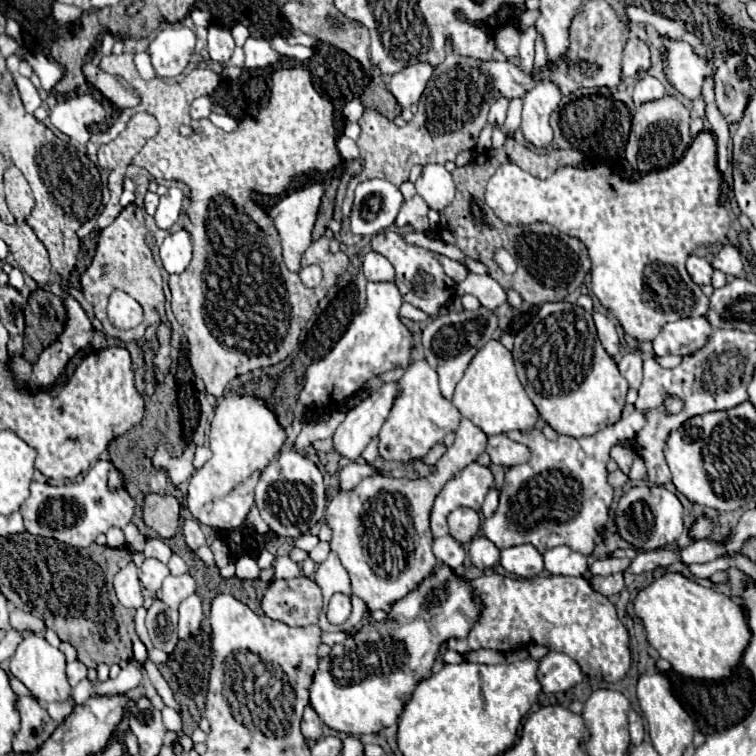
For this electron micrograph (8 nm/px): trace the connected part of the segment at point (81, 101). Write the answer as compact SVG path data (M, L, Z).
M79 94L55 104L55 108L51 108L49 120L71 140L87 144L91 138L89 128L107 122L109 114L91 94Z

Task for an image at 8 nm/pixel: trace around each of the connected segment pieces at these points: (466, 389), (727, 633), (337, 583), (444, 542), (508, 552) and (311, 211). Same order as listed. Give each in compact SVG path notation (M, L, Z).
M489 340L481 348L481 352L475 354L469 368L465 370L465 376L459 380L451 402L457 406L463 418L469 418L487 436L511 430L533 430L539 420L535 404L531 402L523 384L517 378L511 352L497 340Z
M663 574L661 578L653 580L645 590L641 590L637 594L635 612L643 620L651 646L659 652L661 658L671 662L675 672L679 672L687 678L697 678L697 680L729 678L733 674L733 670L737 668L737 664L741 662L743 652L751 640L747 616L739 604L735 604L725 594L715 592L713 588L699 586L697 582L693 582L681 574Z
M329 552L327 560L323 564L317 566L313 580L317 582L317 586L323 592L323 604L329 604L329 598L335 592L349 592L349 580L347 580L347 572L339 562L339 556L335 552Z
M443 536L443 538L437 538L433 542L433 554L437 558L437 564L445 564L453 570L461 568L463 560L465 560L465 550L461 544L457 544L451 536Z
M521 544L501 550L501 566L515 576L533 578L543 572L543 556L531 544Z
M307 180L301 188L293 190L291 194L287 194L285 198L281 198L269 212L269 216L273 218L277 230L279 230L279 236L281 236L281 246L283 246L283 258L285 258L285 264L289 270L301 270L299 266L299 260L301 260L301 254L303 250L311 244L311 230L313 230L313 224L315 224L315 218L317 218L317 210L319 210L319 202L321 202L321 196L325 192L325 184L323 180Z

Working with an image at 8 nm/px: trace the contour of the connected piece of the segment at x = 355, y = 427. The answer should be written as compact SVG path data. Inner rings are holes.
M397 382L383 384L373 390L363 402L359 402L353 410L347 412L345 420L333 434L335 450L349 460L357 460L365 446L375 438L387 420L395 398L399 396Z

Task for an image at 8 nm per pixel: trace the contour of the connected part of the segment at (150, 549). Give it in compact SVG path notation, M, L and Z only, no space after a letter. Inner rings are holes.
M149 538L143 554L145 554L147 558L157 558L157 560L161 560L161 562L167 564L173 552L171 552L171 548L169 548L163 540L153 540L153 538Z

